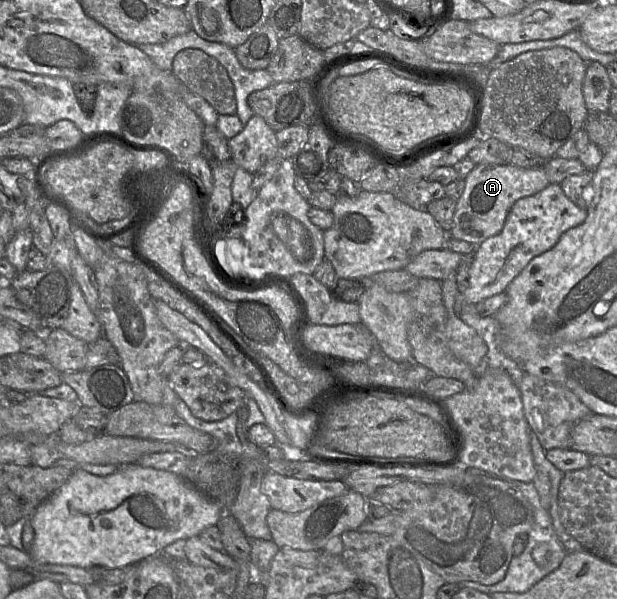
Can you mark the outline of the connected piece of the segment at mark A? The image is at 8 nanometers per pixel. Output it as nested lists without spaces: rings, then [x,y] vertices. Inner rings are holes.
[[[478,164],[467,175],[463,194],[457,201],[451,232],[454,239],[464,240],[472,245],[480,245],[487,238],[499,234],[505,224],[513,204],[524,197],[534,195],[550,184],[543,166],[521,168],[512,164]]]

